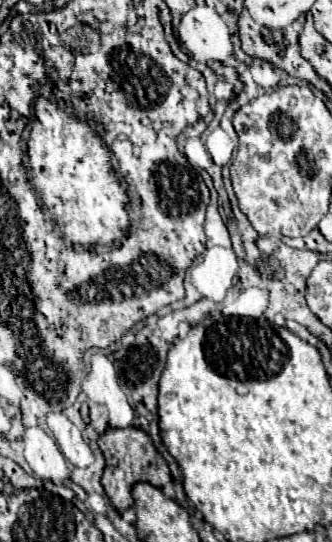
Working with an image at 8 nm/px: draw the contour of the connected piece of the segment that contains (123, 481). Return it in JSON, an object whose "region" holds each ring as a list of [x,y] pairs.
{"region":[[[108,428],[100,438],[98,438],[98,446],[106,458],[106,468],[104,468],[104,476],[102,476],[102,486],[106,496],[110,498],[110,504],[122,512],[126,508],[130,508],[134,504],[132,498],[132,486],[138,482],[148,482],[154,484],[158,488],[166,486],[168,482],[172,482],[170,470],[166,460],[158,454],[152,438],[140,430],[140,428],[122,428],[122,430],[114,430]]]}

